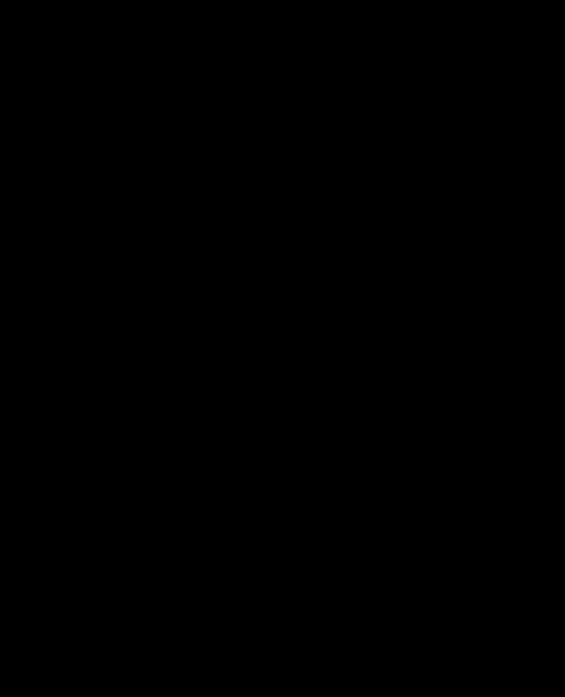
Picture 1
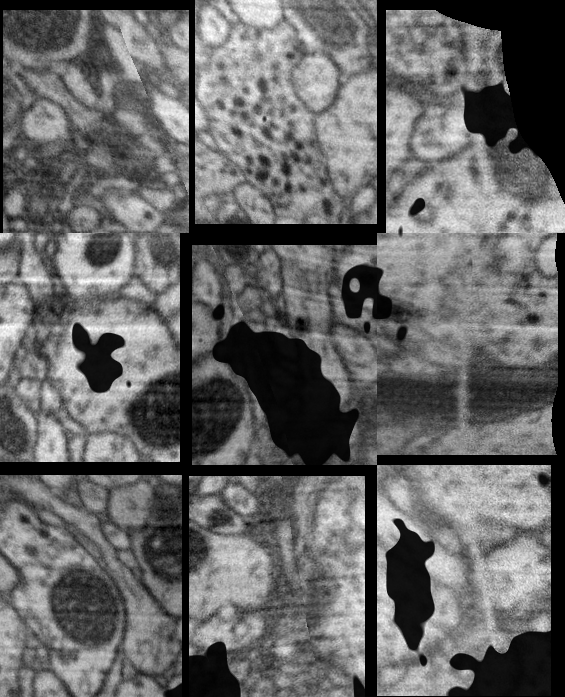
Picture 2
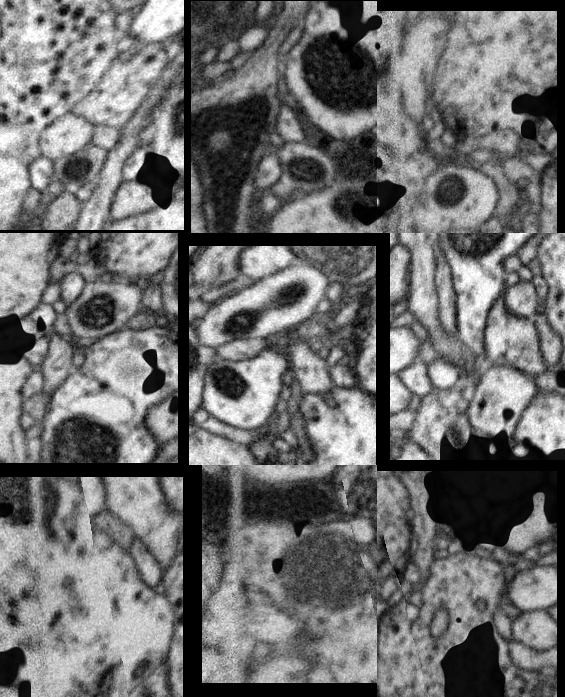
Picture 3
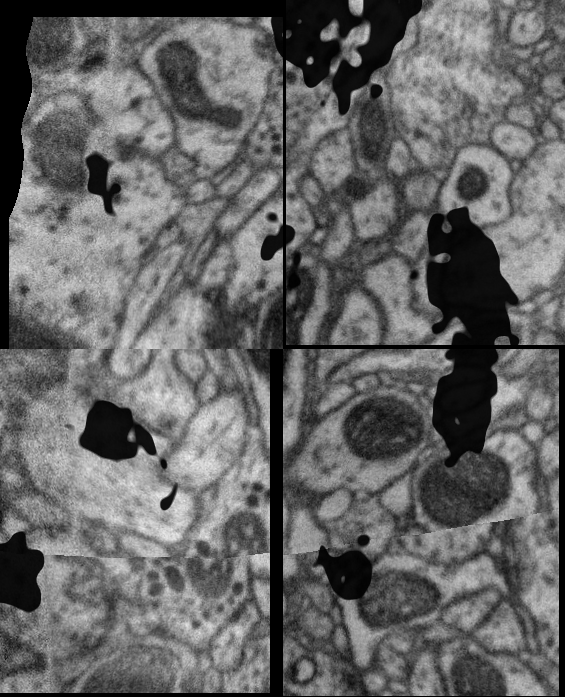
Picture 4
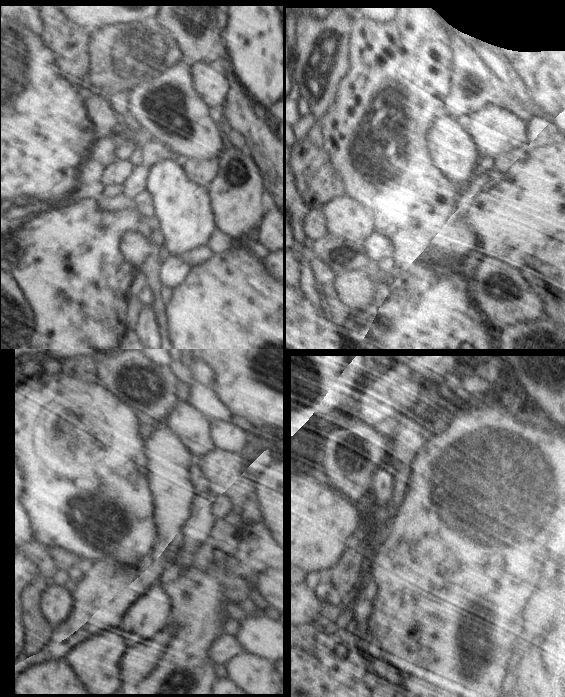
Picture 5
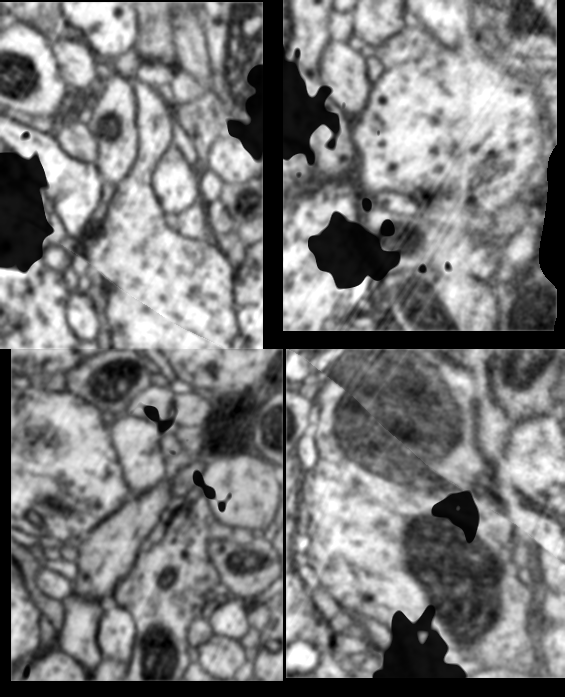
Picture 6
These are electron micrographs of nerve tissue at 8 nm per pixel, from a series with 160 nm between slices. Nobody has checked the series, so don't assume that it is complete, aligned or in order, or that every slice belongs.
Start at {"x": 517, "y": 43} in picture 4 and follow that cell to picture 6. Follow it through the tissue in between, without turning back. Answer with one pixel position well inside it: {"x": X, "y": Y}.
{"x": 76, "y": 64}

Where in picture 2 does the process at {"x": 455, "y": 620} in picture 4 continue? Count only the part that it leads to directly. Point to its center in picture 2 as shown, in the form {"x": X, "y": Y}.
{"x": 48, "y": 688}

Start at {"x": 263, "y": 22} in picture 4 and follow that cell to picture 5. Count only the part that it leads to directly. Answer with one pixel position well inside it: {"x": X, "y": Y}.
{"x": 454, "y": 152}

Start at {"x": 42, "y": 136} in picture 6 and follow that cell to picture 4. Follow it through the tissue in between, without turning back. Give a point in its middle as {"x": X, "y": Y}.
{"x": 474, "y": 193}

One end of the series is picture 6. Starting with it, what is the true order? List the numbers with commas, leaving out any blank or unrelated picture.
6, 5, 3, 2, 4

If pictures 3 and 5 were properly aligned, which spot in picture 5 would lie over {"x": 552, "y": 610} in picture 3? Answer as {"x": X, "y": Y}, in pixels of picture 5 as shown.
{"x": 224, "y": 645}

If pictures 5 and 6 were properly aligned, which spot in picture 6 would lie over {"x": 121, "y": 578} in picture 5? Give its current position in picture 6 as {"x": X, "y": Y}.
{"x": 112, "y": 550}

